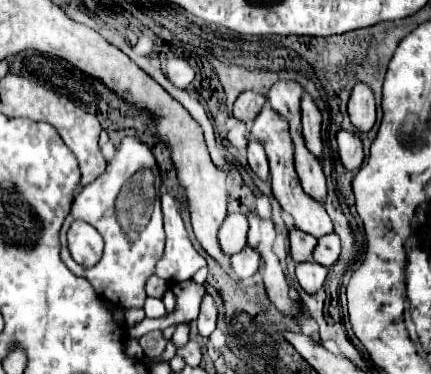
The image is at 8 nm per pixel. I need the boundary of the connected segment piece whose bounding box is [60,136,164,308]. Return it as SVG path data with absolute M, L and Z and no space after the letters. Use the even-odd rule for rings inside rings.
M124 136L116 148L114 158L108 162L104 174L100 174L92 184L88 184L76 196L76 200L72 202L72 210L60 230L64 264L76 276L84 276L102 300L118 308L144 306L144 298L146 298L144 284L154 274L154 266L164 252L162 212L156 208L156 186L154 186L156 174L158 174L158 164L152 154L152 148L144 144L138 136ZM74 220L84 220L92 224L104 238L102 260L92 268L84 268L76 264L66 246L66 232Z

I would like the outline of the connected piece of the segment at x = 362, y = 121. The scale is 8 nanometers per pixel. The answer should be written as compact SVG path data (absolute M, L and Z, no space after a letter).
M358 82L352 88L350 100L348 100L348 116L360 132L368 132L374 126L376 102L374 102L374 92L372 88L368 88L368 84Z

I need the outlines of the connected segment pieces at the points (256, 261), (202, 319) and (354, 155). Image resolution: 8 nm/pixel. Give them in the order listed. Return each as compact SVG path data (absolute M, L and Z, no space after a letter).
M246 246L244 250L240 250L238 254L234 254L232 258L232 268L236 272L236 276L240 280L246 280L250 276L254 276L258 272L258 266L260 266L260 252L256 248L250 248Z
M206 294L204 300L202 300L200 316L198 316L198 332L200 332L200 336L208 338L212 334L212 330L216 328L216 320L218 320L216 302L214 302L214 298L210 294Z
M340 130L336 138L338 138L338 152L340 152L342 164L348 170L360 168L362 160L364 160L364 150L362 150L360 136L350 132L350 130Z

